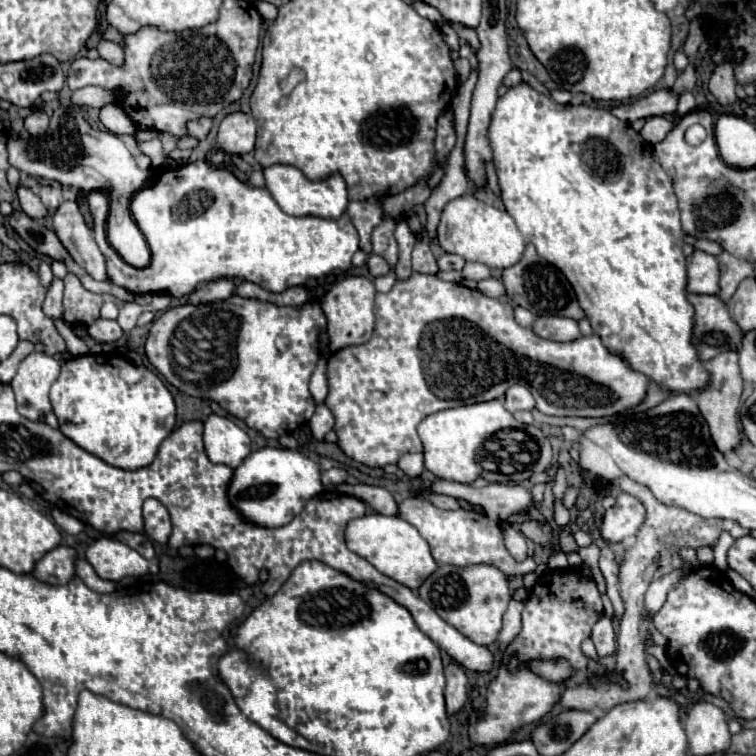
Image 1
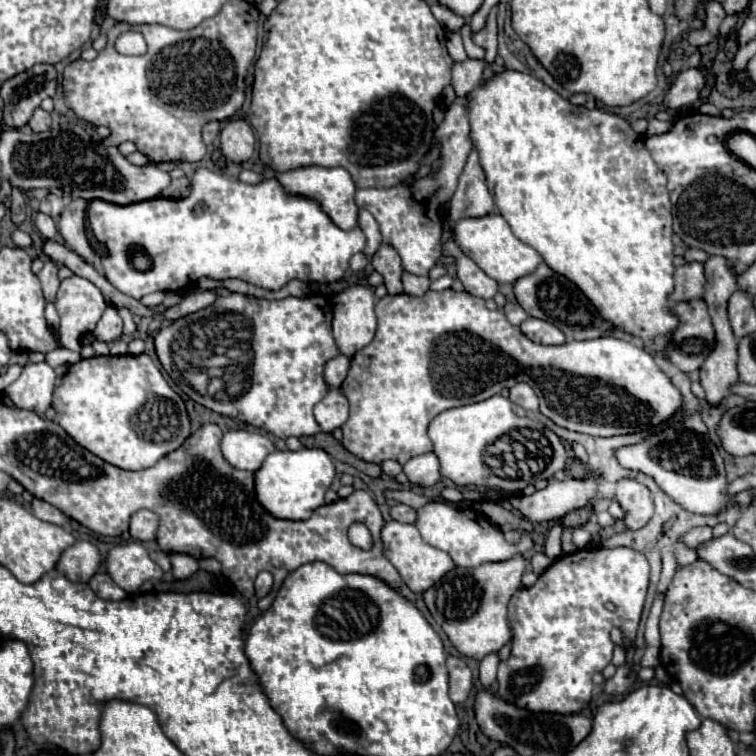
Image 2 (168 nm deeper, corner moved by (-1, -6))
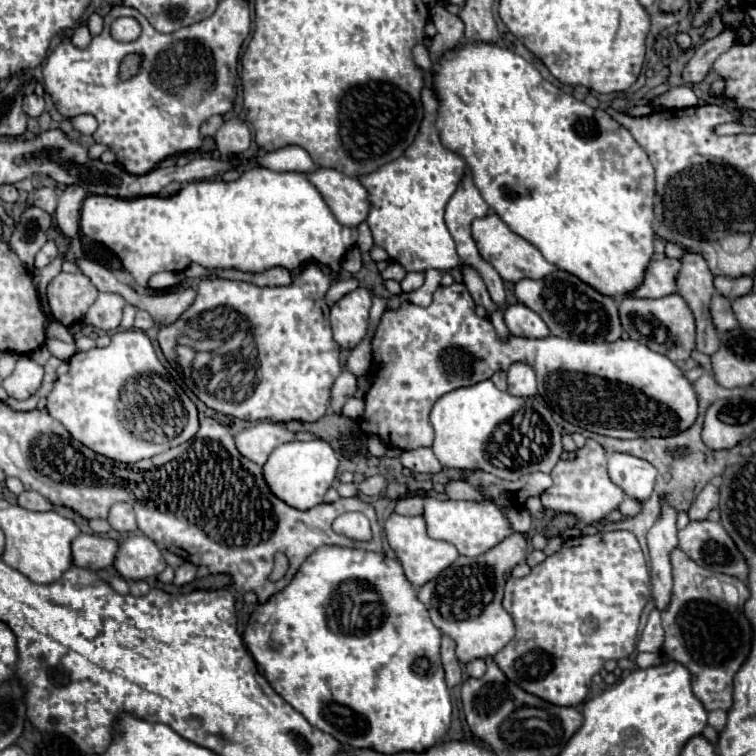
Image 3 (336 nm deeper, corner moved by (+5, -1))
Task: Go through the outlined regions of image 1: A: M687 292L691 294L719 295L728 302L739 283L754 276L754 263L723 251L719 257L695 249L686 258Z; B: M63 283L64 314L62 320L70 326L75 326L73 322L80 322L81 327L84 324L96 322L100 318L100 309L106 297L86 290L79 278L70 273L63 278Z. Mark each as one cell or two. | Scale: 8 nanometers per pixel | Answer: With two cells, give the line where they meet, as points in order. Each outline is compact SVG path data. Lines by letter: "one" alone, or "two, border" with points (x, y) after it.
A: two, border (718, 257), (720, 272), (720, 290), (718, 294)
B: one

